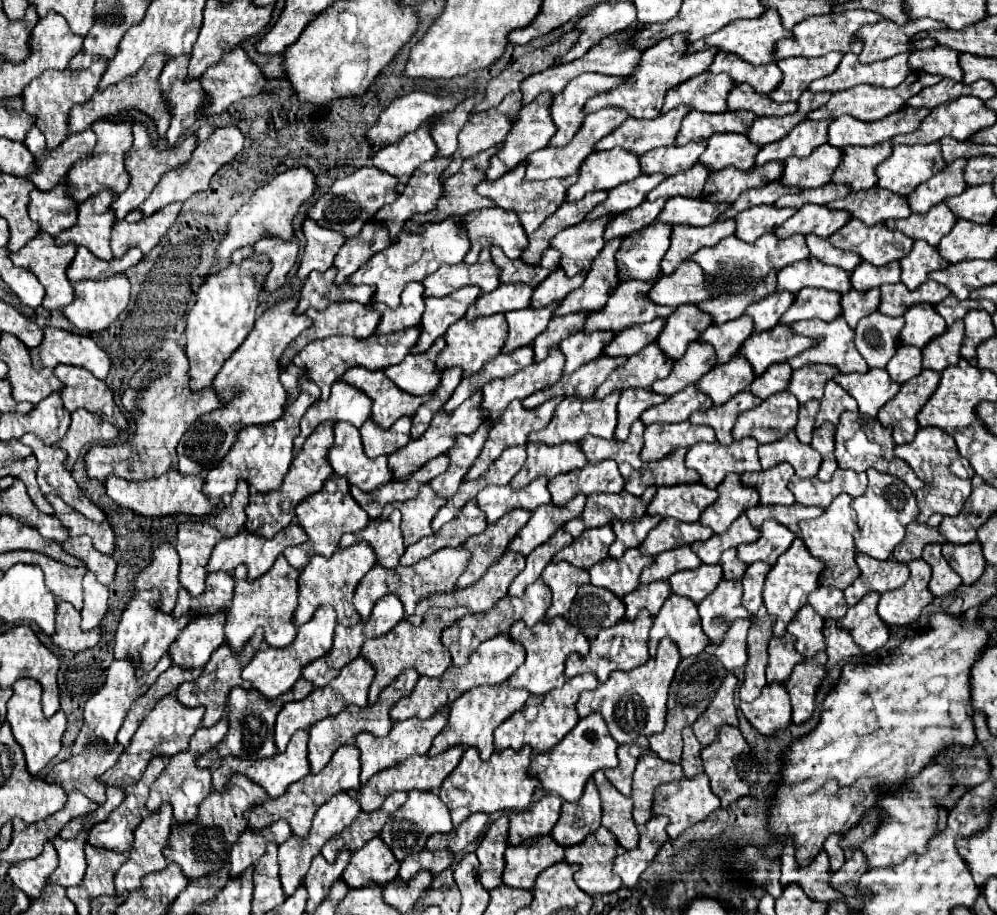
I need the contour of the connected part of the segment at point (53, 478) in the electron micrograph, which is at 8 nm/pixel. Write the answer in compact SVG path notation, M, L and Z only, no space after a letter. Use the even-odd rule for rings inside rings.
M25 434L21 438L23 444L33 448L35 458L39 460L39 472L37 472L37 482L41 486L41 492L55 494L63 498L69 506L79 510L83 516L95 522L103 522L107 516L101 508L97 508L77 486L73 480L71 472L65 468L65 450L57 446L45 446L37 436Z

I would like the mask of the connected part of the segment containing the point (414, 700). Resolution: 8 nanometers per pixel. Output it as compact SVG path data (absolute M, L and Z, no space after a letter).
M509 634L493 636L485 640L471 656L465 666L449 666L441 678L425 678L421 676L415 684L413 692L405 696L403 700L397 700L391 710L391 718L395 722L407 720L407 718L431 718L439 708L451 704L455 698L459 698L463 692L467 692L473 686L483 684L503 684L509 680L509 676L523 664L525 660L525 648L509 638Z

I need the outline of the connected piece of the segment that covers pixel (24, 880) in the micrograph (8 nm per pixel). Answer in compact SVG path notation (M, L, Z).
M51 842L45 844L39 858L17 862L9 866L9 876L17 888L21 888L29 898L37 898L47 884L47 878L57 868L57 852Z

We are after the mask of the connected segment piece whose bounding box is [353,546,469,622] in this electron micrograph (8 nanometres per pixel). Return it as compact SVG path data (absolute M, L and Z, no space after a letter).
M459 546L459 548L441 548L437 550L435 554L431 554L429 558L423 558L421 562L413 564L413 566L397 566L395 570L389 570L389 568L383 568L383 566L373 566L365 578L359 582L357 590L355 590L355 596L353 596L353 604L357 608L357 612L361 614L361 620L367 622L369 620L369 614L375 606L375 602L385 596L385 594L397 594L405 606L405 614L411 616L415 612L415 606L421 598L427 598L431 594L439 594L439 592L451 592L455 588L455 582L457 578L463 574L465 566L469 562L469 552Z

